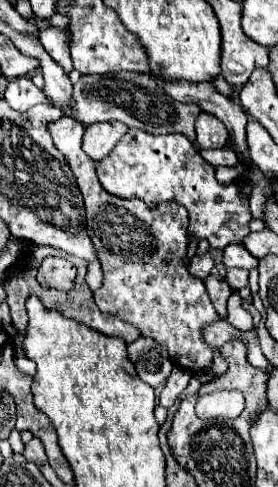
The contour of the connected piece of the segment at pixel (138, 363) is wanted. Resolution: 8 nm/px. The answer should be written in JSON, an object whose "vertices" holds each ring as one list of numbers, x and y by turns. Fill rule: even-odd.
{"vertices":[[139,338,137,342,127,344,127,354,143,382,147,382,153,388,165,384,173,368,167,348,159,346,151,338]]}

